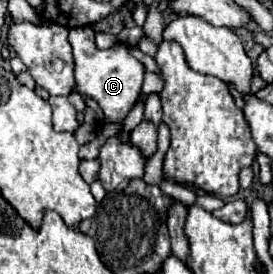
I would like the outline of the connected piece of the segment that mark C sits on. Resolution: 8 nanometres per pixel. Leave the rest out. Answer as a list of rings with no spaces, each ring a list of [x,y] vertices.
[[[92,27],[70,29],[68,39],[70,39],[74,61],[76,61],[76,69],[74,69],[76,91],[82,91],[88,97],[92,97],[110,121],[122,121],[128,115],[128,111],[134,107],[140,95],[140,87],[144,83],[144,73],[146,73],[144,65],[136,57],[130,55],[124,43],[118,43],[106,51],[96,49]]]

